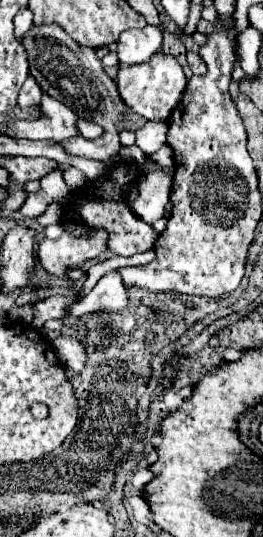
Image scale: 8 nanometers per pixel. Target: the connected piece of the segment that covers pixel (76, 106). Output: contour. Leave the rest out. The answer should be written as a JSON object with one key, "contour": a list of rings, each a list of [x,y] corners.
{"contour":[[[32,25],[22,35],[22,47],[28,55],[30,73],[38,81],[44,93],[50,97],[56,97],[58,101],[66,103],[76,115],[84,119],[92,119],[104,127],[104,133],[98,139],[88,140],[82,136],[62,142],[62,147],[68,155],[94,159],[94,161],[108,161],[112,153],[118,153],[122,147],[118,141],[118,129],[116,125],[124,121],[124,103],[118,95],[116,83],[104,73],[100,59],[96,57],[96,51],[84,45],[78,45],[60,25]]]}

